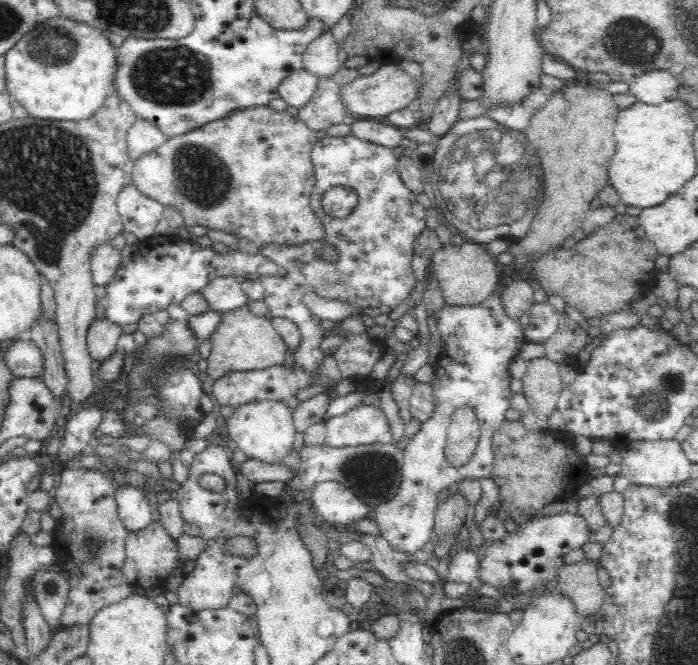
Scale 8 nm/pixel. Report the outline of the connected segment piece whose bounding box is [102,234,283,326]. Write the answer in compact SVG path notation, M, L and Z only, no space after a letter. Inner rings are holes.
M173 234L143 239L136 245L130 260L118 267L106 285L107 291L102 299L105 317L120 326L134 324L142 313L155 313L166 309L171 302L180 303L186 293L200 291L217 276L234 276L243 280L250 274L265 275L283 271L260 253L248 254L236 247L225 247L224 252L219 252Z

